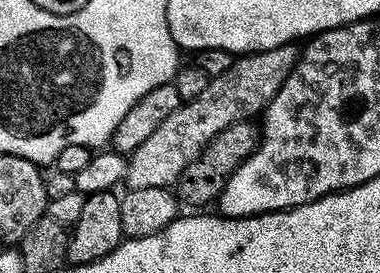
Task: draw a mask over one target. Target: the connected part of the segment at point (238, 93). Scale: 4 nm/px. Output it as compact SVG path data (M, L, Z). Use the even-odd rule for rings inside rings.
M297 44L276 47L273 45L263 53L248 53L239 56L224 71L224 75L210 78L208 87L204 92L196 95L196 99L184 101L179 109L172 111L136 151L128 154L126 162L126 176L124 185L126 189L139 189L140 187L160 187L161 189L173 186L178 180L180 171L204 151L204 147L224 127L232 127L237 121L250 121L257 118L265 110L267 103L280 91L284 79L294 70L300 56Z

